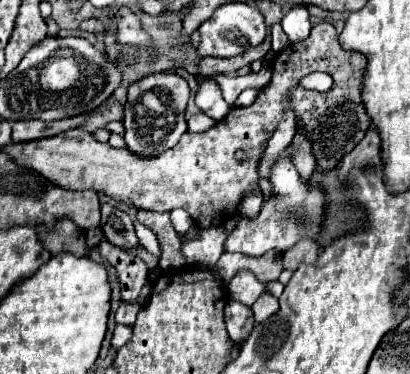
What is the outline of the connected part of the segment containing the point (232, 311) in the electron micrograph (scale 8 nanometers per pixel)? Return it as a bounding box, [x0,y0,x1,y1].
[224,300,254,342]

